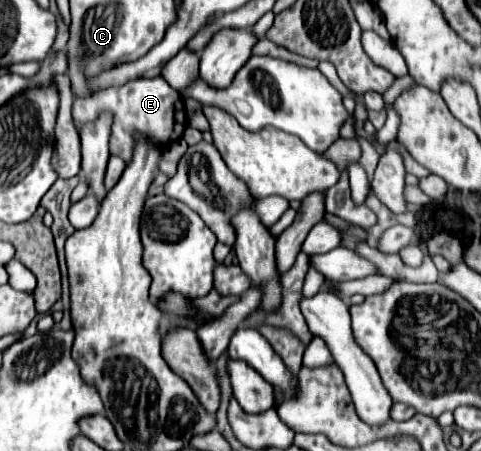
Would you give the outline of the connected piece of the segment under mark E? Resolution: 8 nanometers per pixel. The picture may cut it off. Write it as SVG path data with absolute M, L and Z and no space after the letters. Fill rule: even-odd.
M163 77L153 79L135 79L121 87L109 87L103 91L97 91L89 99L75 99L73 103L73 119L75 125L81 127L85 121L97 119L97 113L101 111L113 111L113 133L111 133L111 155L123 157L127 163L133 153L133 129L145 129L145 133L153 133L157 141L165 141L169 145L171 141L179 139L187 127L187 113L185 113L185 101L181 93L177 93Z

